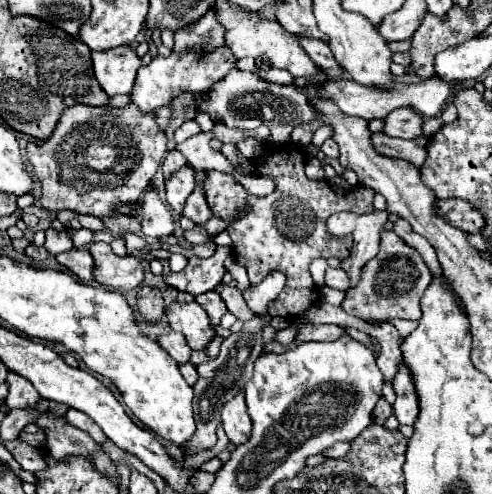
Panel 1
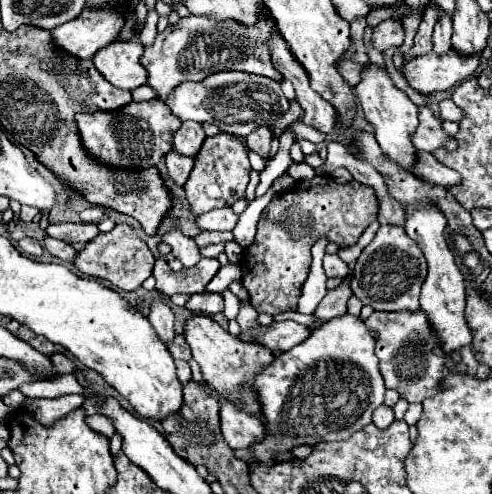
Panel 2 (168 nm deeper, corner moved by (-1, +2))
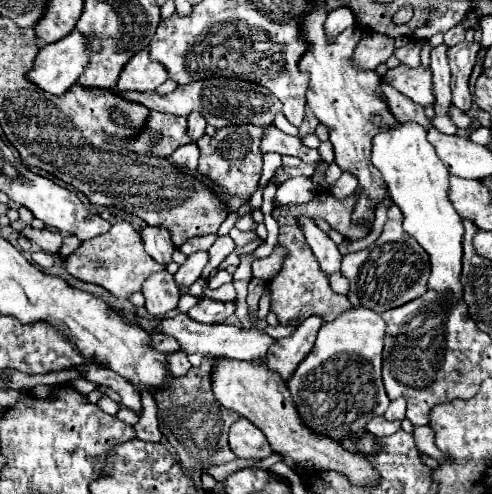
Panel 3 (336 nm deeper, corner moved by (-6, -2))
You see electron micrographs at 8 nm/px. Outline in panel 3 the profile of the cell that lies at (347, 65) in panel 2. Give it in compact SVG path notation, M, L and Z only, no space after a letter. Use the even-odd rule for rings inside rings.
M384 78L380 80L380 90L384 94L384 100L390 108L390 112L394 114L394 118L398 122L406 122L406 120L412 120L412 122L418 122L422 124L424 128L428 128L428 120L424 116L424 108L422 106L416 106L414 102L410 102L402 92L398 92L394 86L390 86Z

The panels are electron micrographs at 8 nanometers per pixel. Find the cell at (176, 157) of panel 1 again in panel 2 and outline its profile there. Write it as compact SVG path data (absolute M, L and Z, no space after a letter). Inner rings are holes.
M183 122L181 128L175 132L173 150L193 158L195 152L199 152L203 140L205 140L205 132L199 122Z

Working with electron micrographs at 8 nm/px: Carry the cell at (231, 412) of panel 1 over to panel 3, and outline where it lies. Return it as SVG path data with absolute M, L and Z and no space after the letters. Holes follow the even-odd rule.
M238 418L230 426L228 442L238 458L266 458L272 454L266 436L246 418Z

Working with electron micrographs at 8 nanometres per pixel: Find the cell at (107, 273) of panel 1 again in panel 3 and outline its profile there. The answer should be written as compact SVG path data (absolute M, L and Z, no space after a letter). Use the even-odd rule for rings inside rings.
M126 220L114 224L106 234L100 234L92 240L86 240L66 260L66 270L74 278L104 286L108 292L112 292L118 298L130 298L134 292L140 292L144 280L148 280L148 276L152 276L152 272L158 272L162 268L164 268L162 264L158 264L156 260L152 260L146 254L140 234Z

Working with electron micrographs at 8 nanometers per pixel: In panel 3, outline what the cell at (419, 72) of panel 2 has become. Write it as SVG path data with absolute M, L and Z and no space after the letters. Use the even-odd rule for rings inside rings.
M396 66L384 76L394 88L420 106L432 106L432 70L426 66Z

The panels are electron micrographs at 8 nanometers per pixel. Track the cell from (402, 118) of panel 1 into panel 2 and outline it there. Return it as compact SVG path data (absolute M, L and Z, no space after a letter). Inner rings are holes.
M419 108L419 128L415 130L413 144L417 150L431 152L431 154L437 148L445 148L447 152L457 150L455 138L443 130L441 120L435 118L435 114L429 108Z

